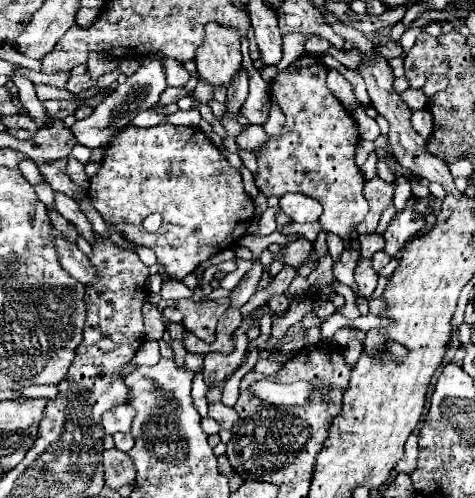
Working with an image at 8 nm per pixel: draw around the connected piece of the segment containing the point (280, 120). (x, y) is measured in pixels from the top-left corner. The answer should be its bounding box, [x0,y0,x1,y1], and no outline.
[263,104,285,136]

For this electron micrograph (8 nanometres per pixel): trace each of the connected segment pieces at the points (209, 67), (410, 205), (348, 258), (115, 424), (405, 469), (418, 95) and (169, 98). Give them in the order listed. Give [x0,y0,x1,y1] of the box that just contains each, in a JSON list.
[[195,24,241,88],[383,195,425,258],[333,238,359,288],[103,404,135,434],[395,434,417,474],[400,88,427,110],[159,86,191,104]]

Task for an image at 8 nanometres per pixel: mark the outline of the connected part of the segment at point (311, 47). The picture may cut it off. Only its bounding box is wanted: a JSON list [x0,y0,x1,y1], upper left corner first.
[305,36,331,54]

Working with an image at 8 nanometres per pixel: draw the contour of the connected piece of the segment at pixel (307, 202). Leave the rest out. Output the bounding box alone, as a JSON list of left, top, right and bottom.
[279,194,323,224]

